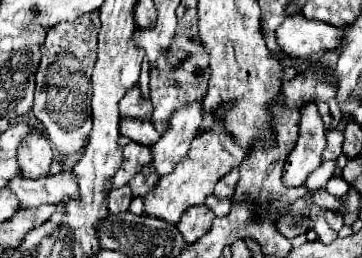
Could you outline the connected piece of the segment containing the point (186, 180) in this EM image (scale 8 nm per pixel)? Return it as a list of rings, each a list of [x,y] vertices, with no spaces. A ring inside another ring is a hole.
[[[215,121],[215,139],[219,143],[213,143],[213,137],[203,139],[203,135],[193,139],[187,157],[181,159],[181,163],[177,163],[177,167],[169,175],[163,175],[159,179],[159,183],[155,185],[155,189],[143,197],[143,215],[153,215],[157,219],[167,219],[167,223],[177,223],[189,207],[203,205],[205,197],[213,195],[215,183],[225,173],[229,173],[233,167],[239,167],[249,153],[247,149],[241,149],[239,145],[233,143],[233,139],[225,133],[225,129],[219,121]],[[207,141],[211,145],[207,145]],[[197,147],[201,147],[201,149],[197,149]]]

